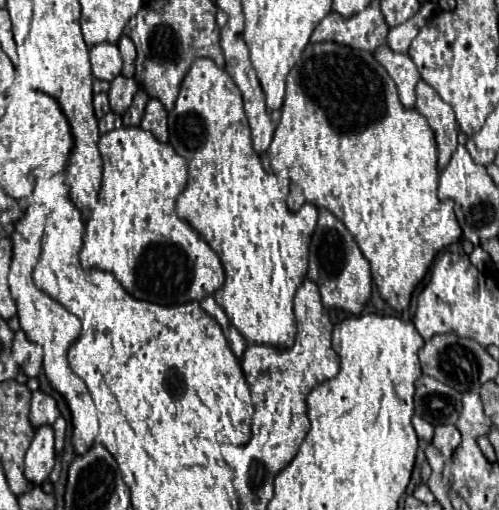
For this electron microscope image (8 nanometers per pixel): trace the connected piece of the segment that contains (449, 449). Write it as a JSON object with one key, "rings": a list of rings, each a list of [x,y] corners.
{"rings":[[[436,426],[434,428],[434,436],[432,436],[432,444],[442,450],[444,458],[450,460],[454,448],[460,444],[460,432],[454,426]]]}

